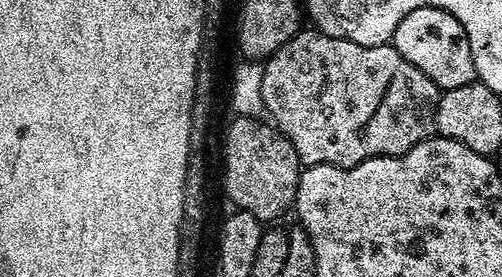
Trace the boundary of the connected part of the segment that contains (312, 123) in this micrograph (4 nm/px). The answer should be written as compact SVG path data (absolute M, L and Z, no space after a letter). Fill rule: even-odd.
M302 30L297 35L292 36L279 50L275 50L267 57L263 64L263 102L265 108L271 112L277 131L281 132L295 146L295 154L301 160L302 165L310 164L330 164L340 168L350 168L359 166L359 162L367 162L376 156L401 156L407 150L411 150L419 142L430 139L434 135L437 123L435 114L437 113L437 97L439 89L423 70L411 66L399 50L393 48L392 43L380 44L379 46L359 46L359 42L351 42L343 38L328 36L316 30Z

